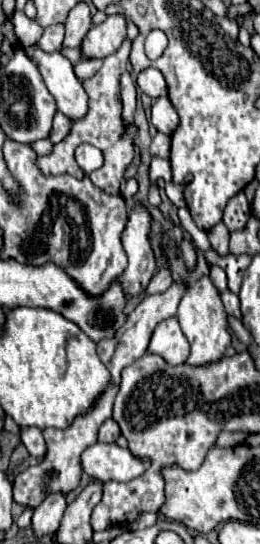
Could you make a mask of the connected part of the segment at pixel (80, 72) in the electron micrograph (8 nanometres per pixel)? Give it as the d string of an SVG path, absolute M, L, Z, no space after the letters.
M85 58L85 60L77 62L73 66L73 70L75 70L75 76L79 80L87 80L87 78L91 78L101 68L101 64L103 64L103 60L99 60L99 58Z

